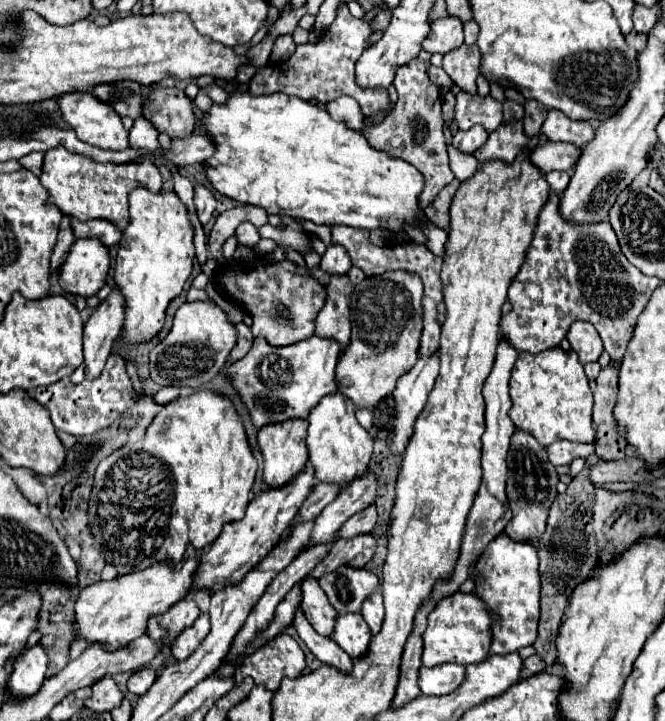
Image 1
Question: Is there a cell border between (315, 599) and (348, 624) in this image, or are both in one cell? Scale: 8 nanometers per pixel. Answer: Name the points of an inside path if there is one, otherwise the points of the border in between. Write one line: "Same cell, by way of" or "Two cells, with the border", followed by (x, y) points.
Two cells, with the border (331, 637), (336, 617), (339, 614)

